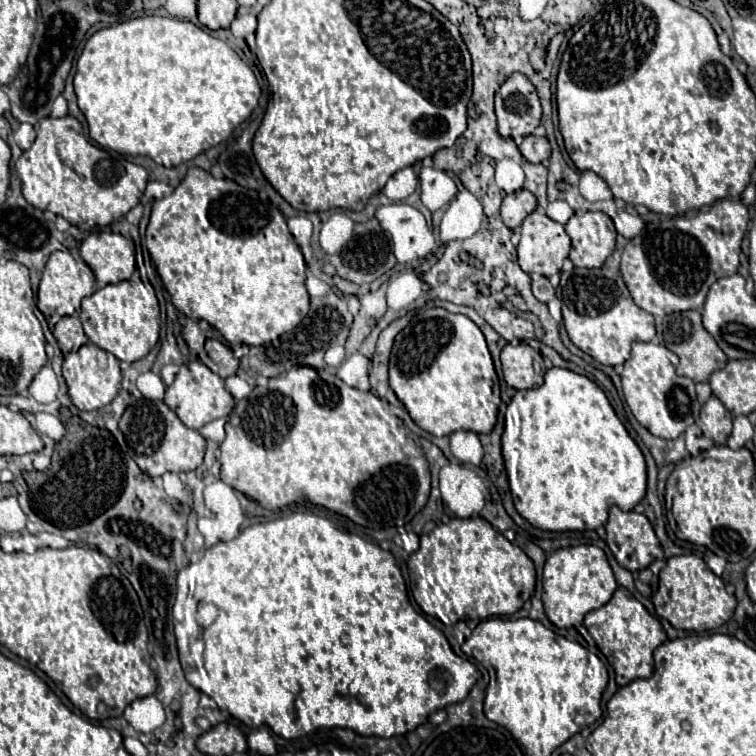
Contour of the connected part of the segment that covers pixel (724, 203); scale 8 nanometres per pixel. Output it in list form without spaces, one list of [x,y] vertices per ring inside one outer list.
[[[724,198],[694,218],[678,216],[648,222],[622,252],[620,270],[634,302],[654,316],[702,308],[710,286],[722,276],[736,274],[748,218],[750,212],[740,200]]]

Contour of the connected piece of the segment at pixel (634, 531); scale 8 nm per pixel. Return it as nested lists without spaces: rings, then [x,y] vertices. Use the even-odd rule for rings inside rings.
[[[612,506],[606,534],[608,548],[618,564],[626,570],[636,572],[646,568],[650,562],[664,558],[654,528],[644,514],[622,512],[620,508]]]

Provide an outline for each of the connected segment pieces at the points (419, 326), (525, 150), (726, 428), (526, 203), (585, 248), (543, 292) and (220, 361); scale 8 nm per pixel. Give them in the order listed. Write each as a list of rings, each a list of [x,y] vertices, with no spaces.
[[[422,308],[396,336],[390,356],[390,386],[412,420],[434,436],[458,430],[488,434],[498,416],[500,384],[482,330],[462,314]]]
[[[526,136],[518,148],[520,148],[520,154],[524,156],[524,160],[528,160],[532,164],[540,164],[546,158],[550,158],[550,144],[546,138]]]
[[[712,396],[702,406],[702,412],[696,423],[702,434],[716,444],[726,444],[726,438],[732,432],[732,414],[716,396]]]
[[[518,190],[518,192],[514,192],[514,194],[508,194],[508,196],[502,200],[502,210],[500,210],[500,214],[502,214],[502,222],[504,222],[510,230],[514,230],[514,228],[518,228],[518,226],[524,222],[524,218],[526,218],[528,214],[532,214],[534,210],[536,210],[536,198],[534,198],[534,194],[528,192],[528,190]]]
[[[576,212],[566,234],[572,238],[570,260],[578,268],[600,268],[614,250],[614,222],[604,212]]]
[[[534,276],[534,280],[532,280],[532,292],[544,304],[548,304],[554,298],[554,288],[550,286],[548,278],[544,278],[544,276]]]
[[[207,339],[204,345],[201,361],[221,378],[236,374],[239,368],[231,348],[216,339]]]

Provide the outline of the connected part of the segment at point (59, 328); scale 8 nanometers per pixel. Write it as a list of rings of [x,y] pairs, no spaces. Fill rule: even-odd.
[[[64,316],[52,330],[54,338],[58,340],[58,346],[62,350],[62,354],[68,352],[76,352],[80,346],[84,346],[88,342],[82,324],[76,316]]]

